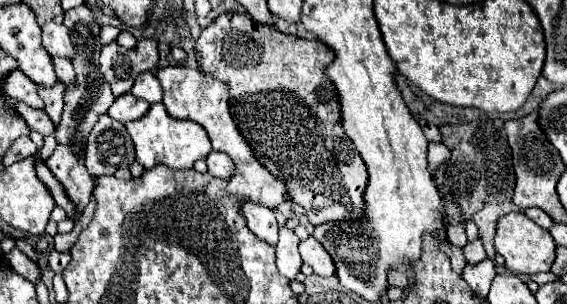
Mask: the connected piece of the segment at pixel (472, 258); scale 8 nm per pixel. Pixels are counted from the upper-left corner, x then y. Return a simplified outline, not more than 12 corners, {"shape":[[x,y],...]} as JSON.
{"shape":[[483,239],[469,241],[463,247],[467,263],[483,261]]}

